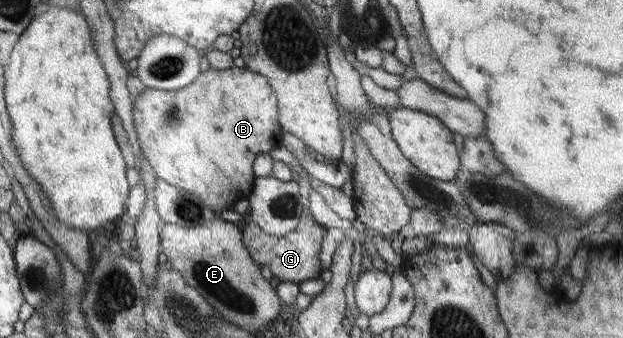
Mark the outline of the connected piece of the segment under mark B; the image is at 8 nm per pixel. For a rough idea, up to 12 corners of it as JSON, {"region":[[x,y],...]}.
{"region":[[246,67],[133,97],[156,177],[219,212],[281,146]]}

